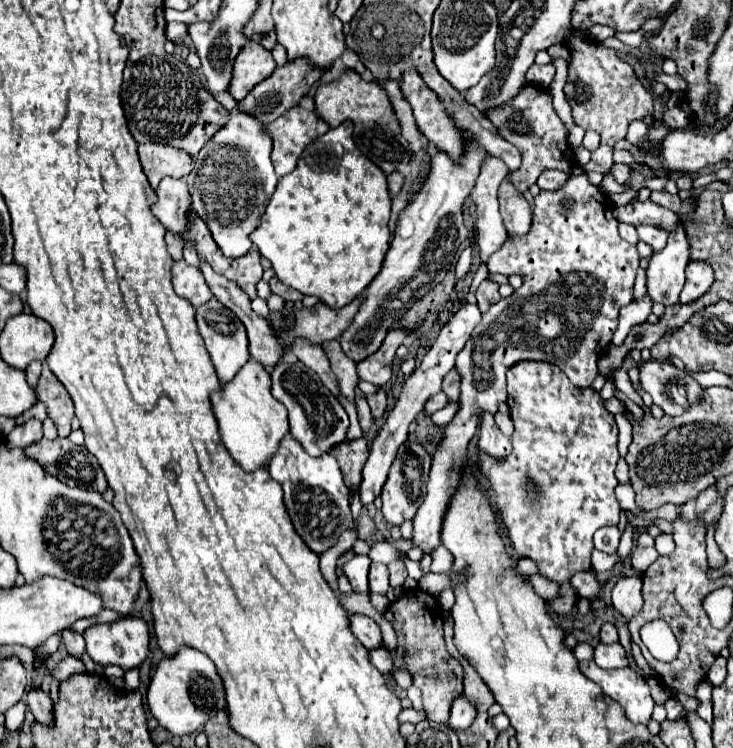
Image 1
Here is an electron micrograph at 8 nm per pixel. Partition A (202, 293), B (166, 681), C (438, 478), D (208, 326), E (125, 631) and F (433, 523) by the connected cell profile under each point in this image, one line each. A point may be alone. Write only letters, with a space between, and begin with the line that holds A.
A
B
C F
D
E

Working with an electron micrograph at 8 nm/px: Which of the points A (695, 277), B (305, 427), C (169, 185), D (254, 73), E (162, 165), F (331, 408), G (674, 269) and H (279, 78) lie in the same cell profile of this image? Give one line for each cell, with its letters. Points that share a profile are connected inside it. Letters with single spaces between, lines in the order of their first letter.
A
B F
C
D
E
G
H

